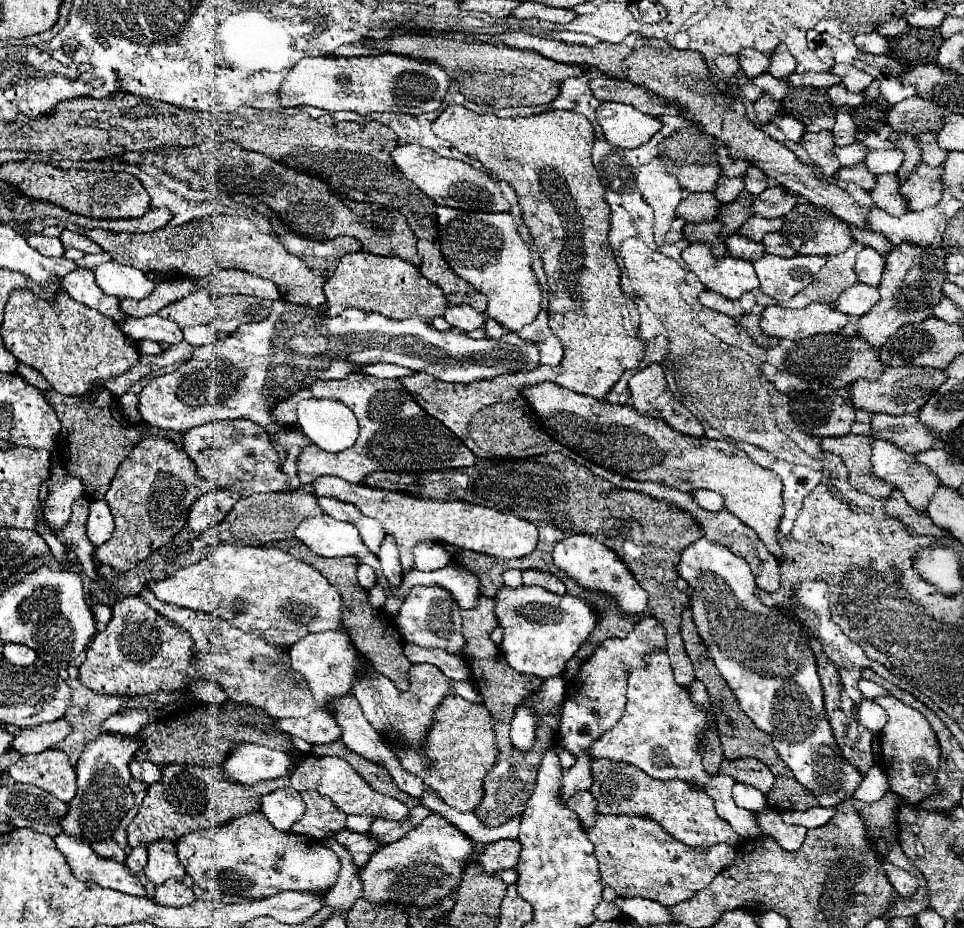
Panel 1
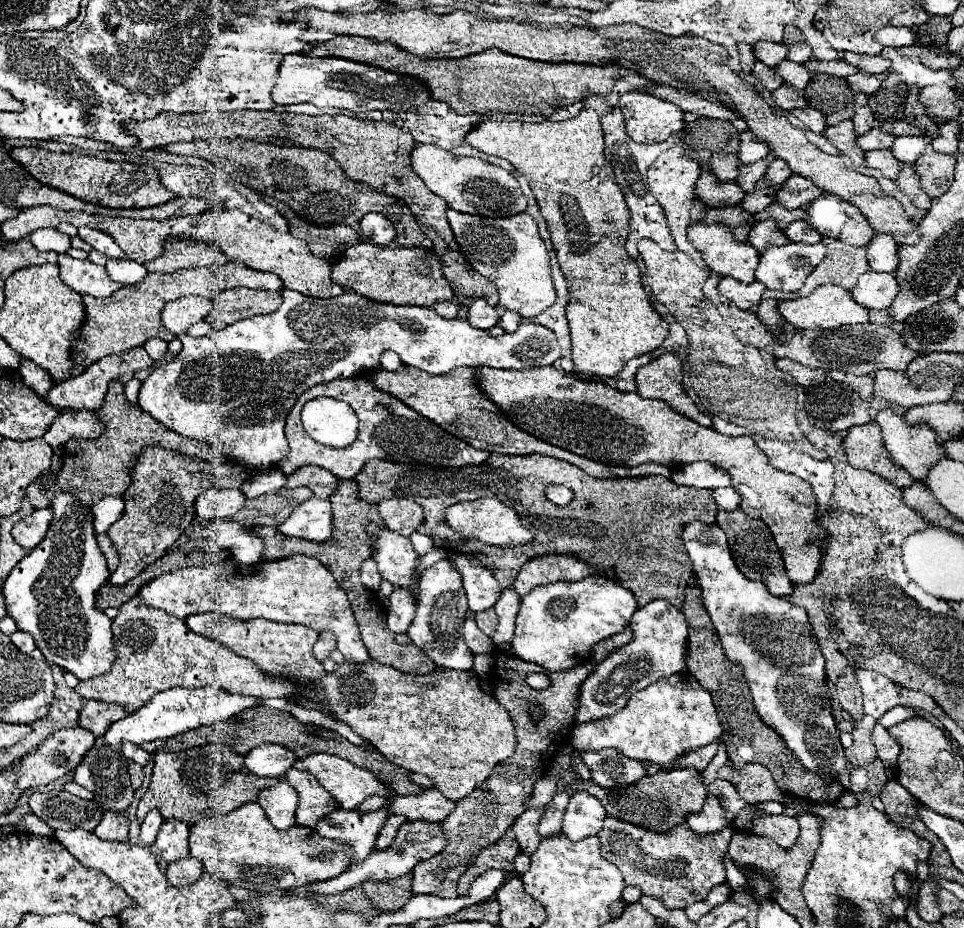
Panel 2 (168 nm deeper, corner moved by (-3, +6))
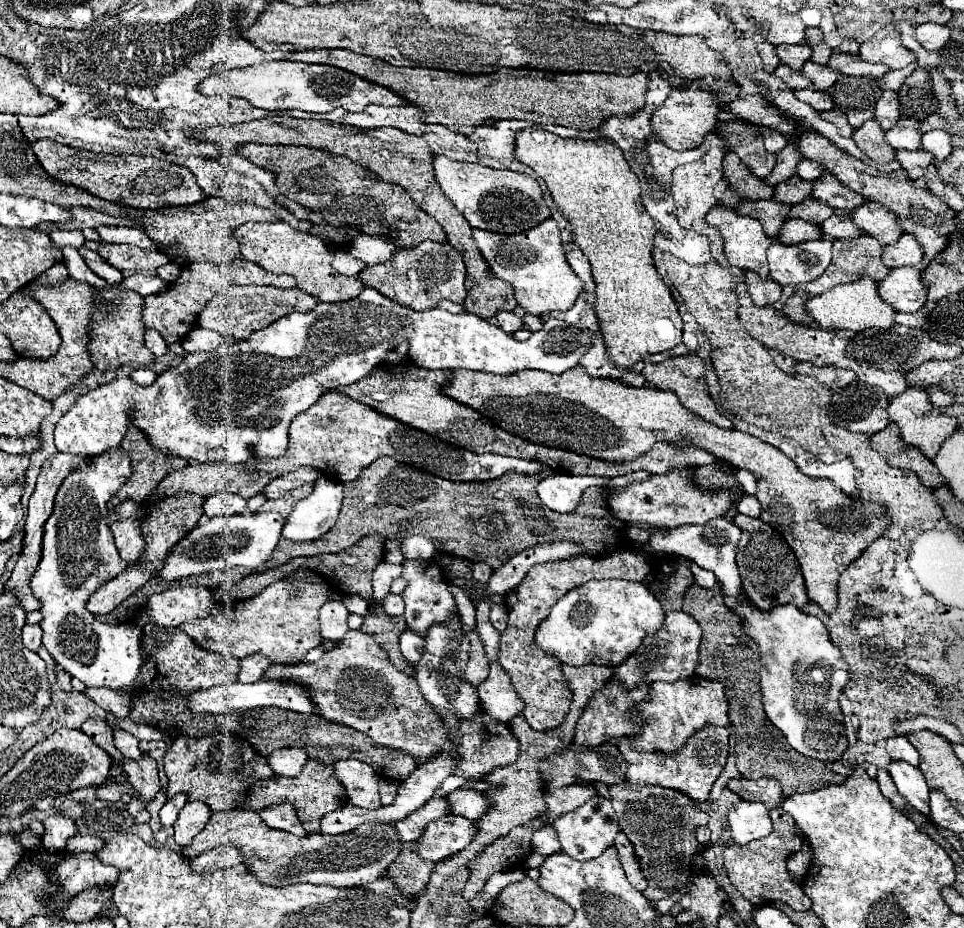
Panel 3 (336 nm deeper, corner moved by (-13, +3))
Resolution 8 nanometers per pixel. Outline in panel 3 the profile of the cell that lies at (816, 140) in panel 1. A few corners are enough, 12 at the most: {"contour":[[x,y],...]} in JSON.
{"contour":[[870,119],[852,139],[876,163],[894,161],[886,131]]}

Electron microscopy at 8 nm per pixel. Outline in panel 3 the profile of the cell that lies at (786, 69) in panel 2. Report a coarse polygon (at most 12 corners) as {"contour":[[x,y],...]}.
{"contour":[[808,61],[802,73],[812,79],[812,89],[826,91],[838,71]]}

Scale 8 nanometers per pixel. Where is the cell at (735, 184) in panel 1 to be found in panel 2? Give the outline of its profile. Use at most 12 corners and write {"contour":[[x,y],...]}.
{"contour":[[770,152],[766,158],[752,166],[742,166],[736,178],[744,192],[754,190],[752,184],[764,176],[766,164],[776,154]]}

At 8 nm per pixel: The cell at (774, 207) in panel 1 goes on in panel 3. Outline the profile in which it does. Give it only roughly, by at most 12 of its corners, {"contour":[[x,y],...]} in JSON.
{"contour":[[824,171],[814,181],[812,197],[840,209],[866,203]]}

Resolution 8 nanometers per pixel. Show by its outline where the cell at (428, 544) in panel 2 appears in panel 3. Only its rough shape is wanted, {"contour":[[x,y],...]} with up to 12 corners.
{"contour":[[426,537],[400,541],[404,559],[428,561],[434,557],[434,543]]}

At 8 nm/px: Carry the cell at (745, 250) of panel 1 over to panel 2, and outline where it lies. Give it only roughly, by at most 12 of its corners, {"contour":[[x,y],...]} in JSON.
{"contour":[[774,220],[756,222],[748,242],[764,252],[786,244]]}

